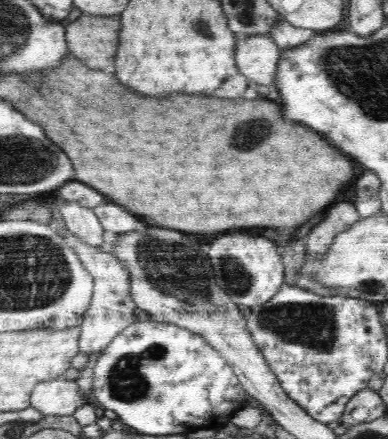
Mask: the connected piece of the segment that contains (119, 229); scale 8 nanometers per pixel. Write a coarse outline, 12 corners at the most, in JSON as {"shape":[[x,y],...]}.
{"shape":[[107,202],[92,208],[103,230],[120,235],[145,230],[125,208]]}

